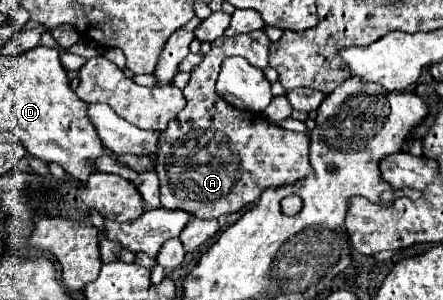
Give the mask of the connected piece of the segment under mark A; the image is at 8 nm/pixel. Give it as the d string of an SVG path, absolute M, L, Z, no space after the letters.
M260 28L256 32L238 34L238 36L222 36L210 44L210 52L204 54L202 62L190 72L190 82L184 88L186 106L184 110L168 124L158 138L158 152L156 152L156 174L160 178L160 200L164 208L170 210L186 210L202 220L212 220L222 214L232 214L242 210L248 204L256 204L260 194L266 188L280 188L294 184L306 176L312 176L312 166L308 158L308 136L300 132L292 132L280 126L272 126L264 122L262 114L248 114L230 106L224 98L216 94L214 82L220 72L220 64L228 56L242 56L256 68L268 66L268 46L270 38Z

